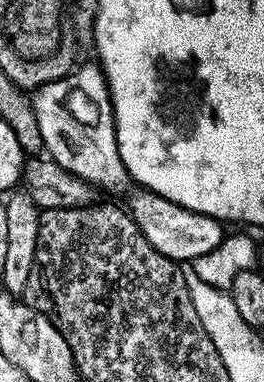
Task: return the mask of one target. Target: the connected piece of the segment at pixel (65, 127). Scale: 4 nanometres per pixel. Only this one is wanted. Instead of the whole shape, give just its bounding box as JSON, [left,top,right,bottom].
[30,63,226,264]

